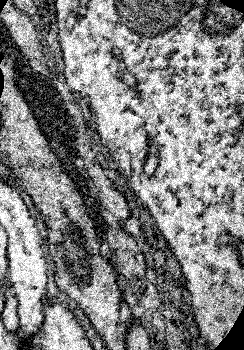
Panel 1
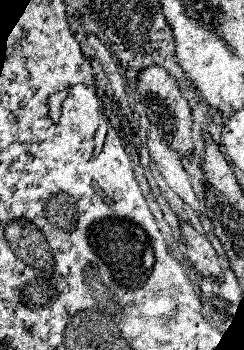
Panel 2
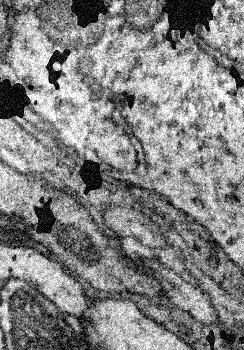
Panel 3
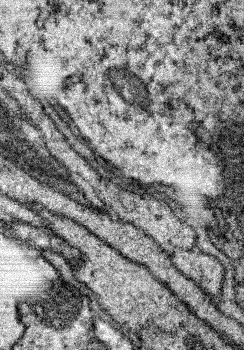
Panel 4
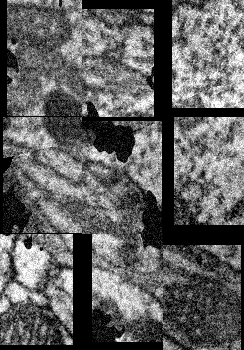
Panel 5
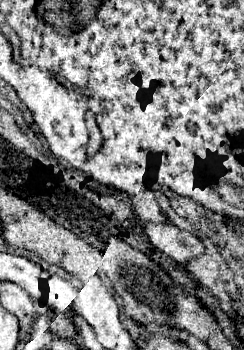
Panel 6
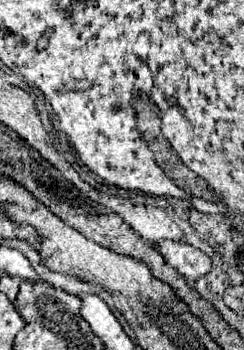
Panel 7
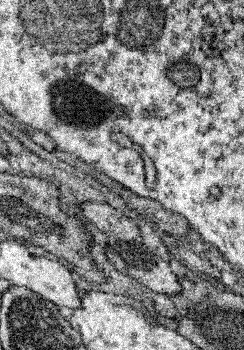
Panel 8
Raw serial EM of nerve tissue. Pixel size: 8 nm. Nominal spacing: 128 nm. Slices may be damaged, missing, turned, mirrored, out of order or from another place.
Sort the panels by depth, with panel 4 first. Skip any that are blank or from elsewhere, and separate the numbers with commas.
4, 7, 6, 1, 3, 8, 2, 5

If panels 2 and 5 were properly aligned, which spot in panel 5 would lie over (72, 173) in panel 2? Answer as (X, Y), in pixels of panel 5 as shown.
(188, 133)

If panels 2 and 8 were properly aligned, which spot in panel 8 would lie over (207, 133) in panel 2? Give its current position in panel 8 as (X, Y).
(70, 259)

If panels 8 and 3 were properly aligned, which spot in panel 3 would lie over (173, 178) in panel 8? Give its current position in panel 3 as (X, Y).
(172, 174)

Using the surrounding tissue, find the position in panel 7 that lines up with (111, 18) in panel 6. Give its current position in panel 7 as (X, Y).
(122, 8)

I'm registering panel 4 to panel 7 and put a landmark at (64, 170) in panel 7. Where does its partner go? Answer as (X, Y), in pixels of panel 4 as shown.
(66, 165)

